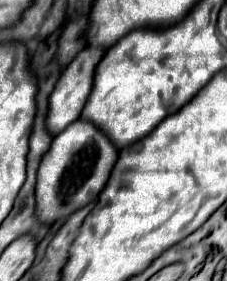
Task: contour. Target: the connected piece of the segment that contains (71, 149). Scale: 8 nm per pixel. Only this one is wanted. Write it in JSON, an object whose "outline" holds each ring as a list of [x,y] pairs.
{"outline":[[[73,121],[61,135],[53,137],[49,151],[43,155],[35,183],[35,215],[41,223],[53,225],[91,203],[105,187],[117,161],[117,149],[99,135],[91,123]]]}

